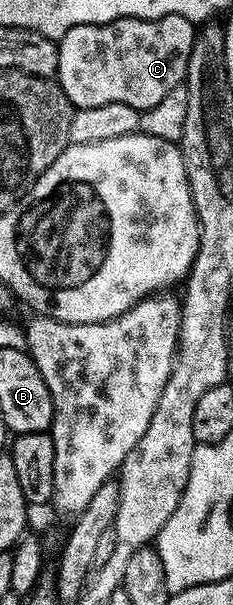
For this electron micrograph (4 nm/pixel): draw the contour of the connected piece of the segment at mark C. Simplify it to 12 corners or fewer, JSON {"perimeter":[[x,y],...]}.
{"perimeter":[[182,16],[76,24],[55,79],[74,109],[144,110],[185,84]]}

